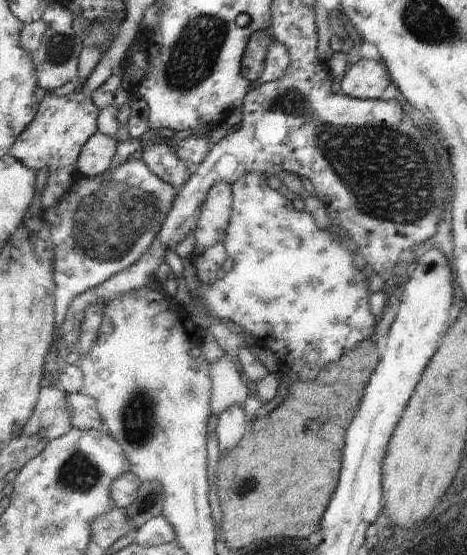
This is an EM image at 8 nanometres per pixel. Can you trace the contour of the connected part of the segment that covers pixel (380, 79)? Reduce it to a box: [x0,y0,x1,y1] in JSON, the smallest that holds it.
[339,58,392,100]

